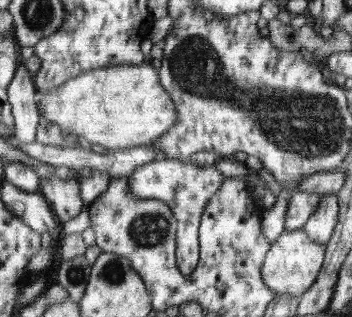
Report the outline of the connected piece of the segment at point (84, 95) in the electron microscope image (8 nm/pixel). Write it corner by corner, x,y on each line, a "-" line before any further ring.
152,64
96,68
64,81
52,94
38,96
39,118
57,123
62,135
80,136
89,146
92,143
101,149
121,150
150,144
164,135
176,123
176,107
171,96
164,90
158,71

